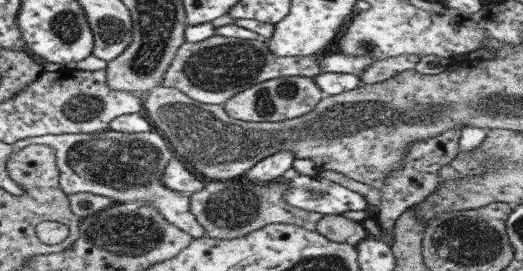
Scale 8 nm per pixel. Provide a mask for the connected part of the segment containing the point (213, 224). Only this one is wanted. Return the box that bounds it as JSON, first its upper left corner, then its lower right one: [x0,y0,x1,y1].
[190,177,323,239]

